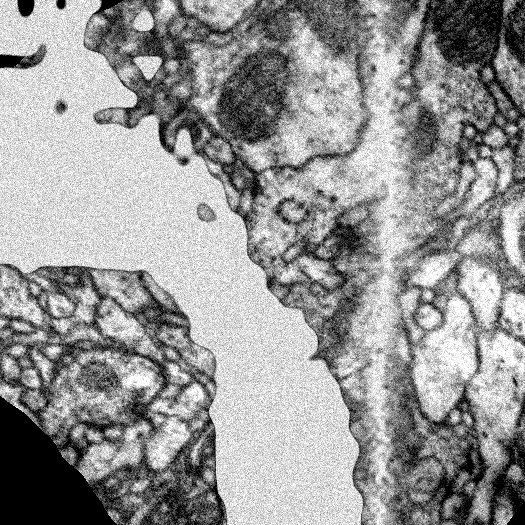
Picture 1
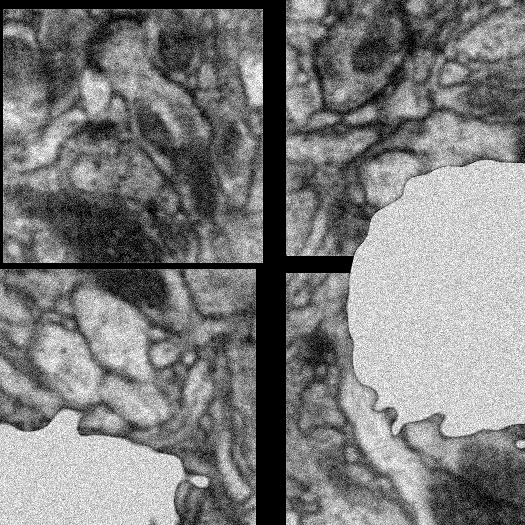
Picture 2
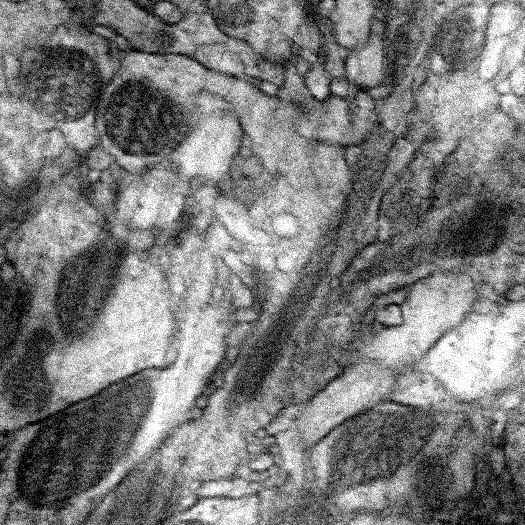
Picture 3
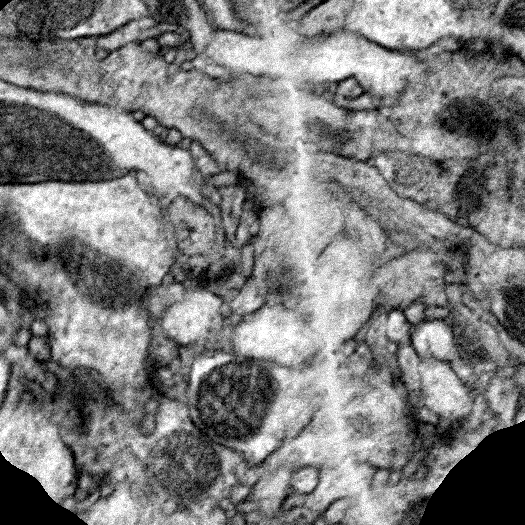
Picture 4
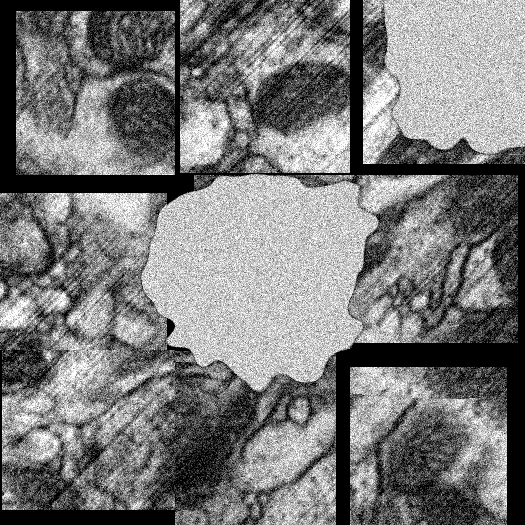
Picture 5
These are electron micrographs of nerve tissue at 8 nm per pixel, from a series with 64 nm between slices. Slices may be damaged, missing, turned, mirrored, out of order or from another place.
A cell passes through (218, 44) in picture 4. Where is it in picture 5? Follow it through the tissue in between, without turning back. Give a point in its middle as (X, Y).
(370, 417)

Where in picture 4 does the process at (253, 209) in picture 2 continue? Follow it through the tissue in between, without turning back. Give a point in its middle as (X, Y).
(373, 235)

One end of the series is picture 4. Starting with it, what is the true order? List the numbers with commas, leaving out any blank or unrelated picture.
4, 3, 5, 1, 2

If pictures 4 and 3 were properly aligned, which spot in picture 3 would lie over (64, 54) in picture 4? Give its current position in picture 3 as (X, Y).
(162, 502)

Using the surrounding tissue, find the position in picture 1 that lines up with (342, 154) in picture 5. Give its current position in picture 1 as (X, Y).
(324, 109)

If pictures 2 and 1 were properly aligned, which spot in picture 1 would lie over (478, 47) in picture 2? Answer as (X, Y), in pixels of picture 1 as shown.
(24, 303)

